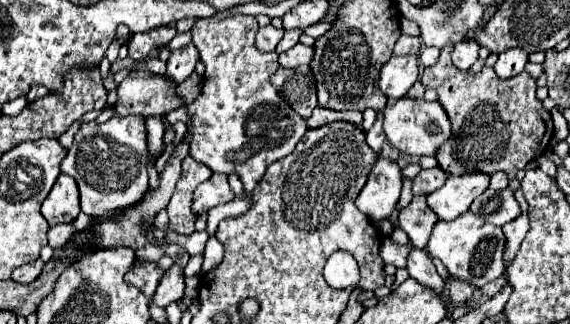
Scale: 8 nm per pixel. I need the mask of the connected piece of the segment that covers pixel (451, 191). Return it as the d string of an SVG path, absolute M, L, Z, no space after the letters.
M485 174L447 176L445 184L427 196L427 206L439 216L439 220L453 220L467 212L471 202L483 194L487 186L489 176Z

